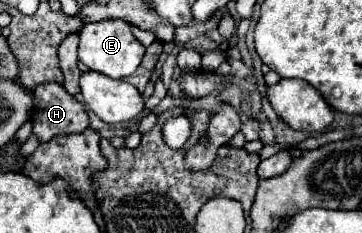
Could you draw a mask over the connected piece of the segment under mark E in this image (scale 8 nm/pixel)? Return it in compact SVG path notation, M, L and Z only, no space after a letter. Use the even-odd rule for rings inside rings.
M112 19L104 23L84 23L80 29L80 47L78 47L78 59L94 71L100 71L112 79L122 79L126 75L132 75L134 69L140 65L144 57L144 45L132 35L130 25Z

